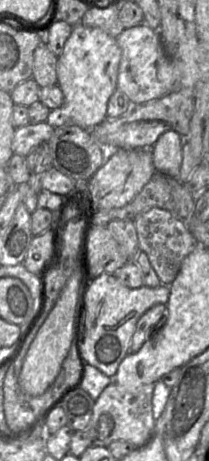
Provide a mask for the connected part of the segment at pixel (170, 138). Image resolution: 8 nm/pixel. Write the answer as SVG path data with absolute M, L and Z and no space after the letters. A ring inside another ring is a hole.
M174 130L160 135L151 147L153 164L156 172L178 177L182 162L182 145L184 137Z

